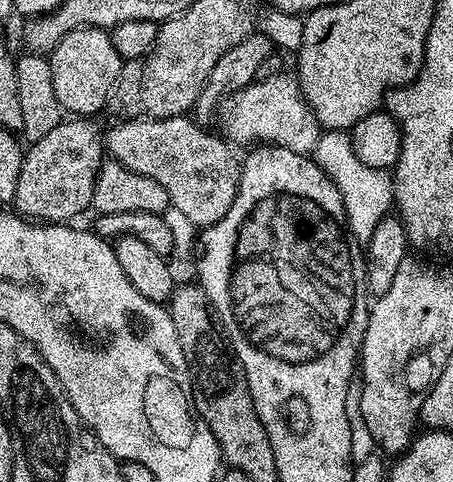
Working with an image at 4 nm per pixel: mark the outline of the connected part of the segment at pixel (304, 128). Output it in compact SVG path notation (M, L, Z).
M285 70L263 81L254 80L243 90L234 92L228 97L224 108L225 117L221 120L220 131L224 139L234 145L253 146L260 142L274 148L290 148L292 152L309 156L315 150L323 131L301 92L296 75L289 73L288 76Z

